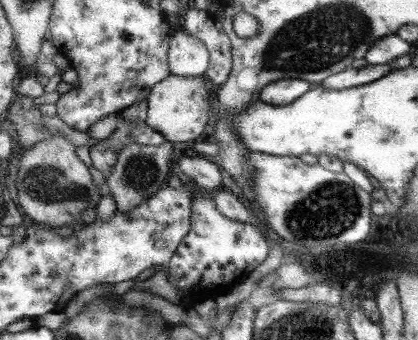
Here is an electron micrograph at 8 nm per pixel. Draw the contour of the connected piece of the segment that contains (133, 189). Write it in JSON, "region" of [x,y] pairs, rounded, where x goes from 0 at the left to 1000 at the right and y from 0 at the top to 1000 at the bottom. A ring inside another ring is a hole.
{"region":[[[392,415],[378,432],[306,421],[287,438],[287,450],[278,456],[278,479],[251,515],[261,576],[273,591],[280,626],[301,626],[321,615],[400,544],[400,526],[407,515],[402,488],[411,450],[414,426],[402,415]]]}

